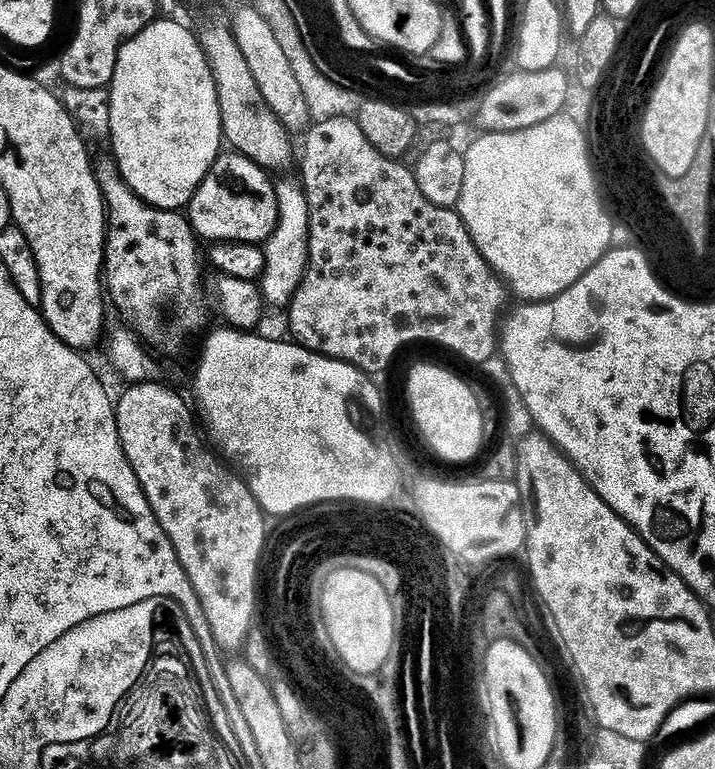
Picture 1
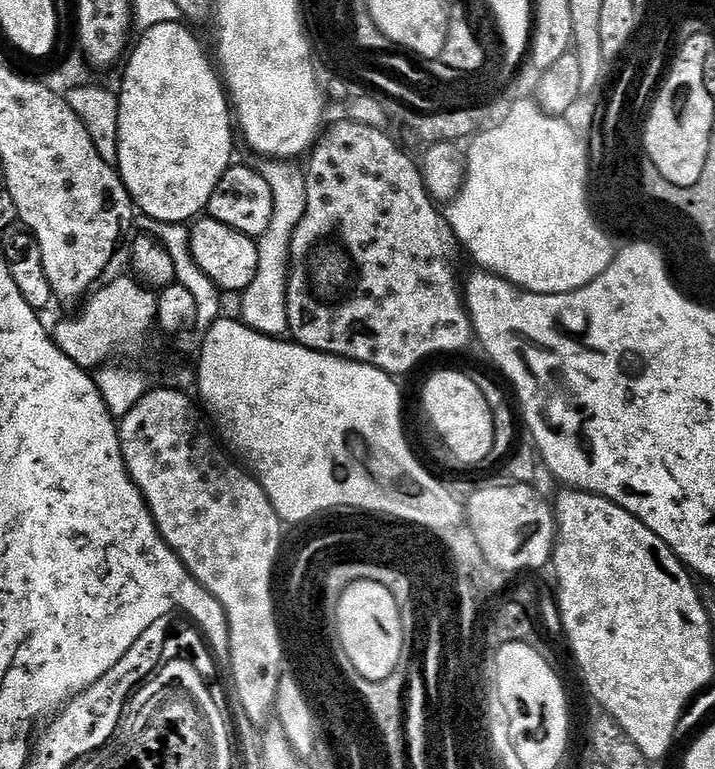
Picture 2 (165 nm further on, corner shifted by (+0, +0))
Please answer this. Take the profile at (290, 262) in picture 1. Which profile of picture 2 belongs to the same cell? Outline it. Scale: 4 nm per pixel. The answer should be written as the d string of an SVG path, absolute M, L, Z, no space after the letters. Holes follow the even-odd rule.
M259 157L254 164L259 176L266 179L274 198L274 210L270 226L257 237L259 268L255 278L260 280L260 300L268 300L272 304L272 328L280 328L284 335L289 331L287 313L287 274L290 263L292 232L303 218L307 208L307 187L303 171L287 159Z

